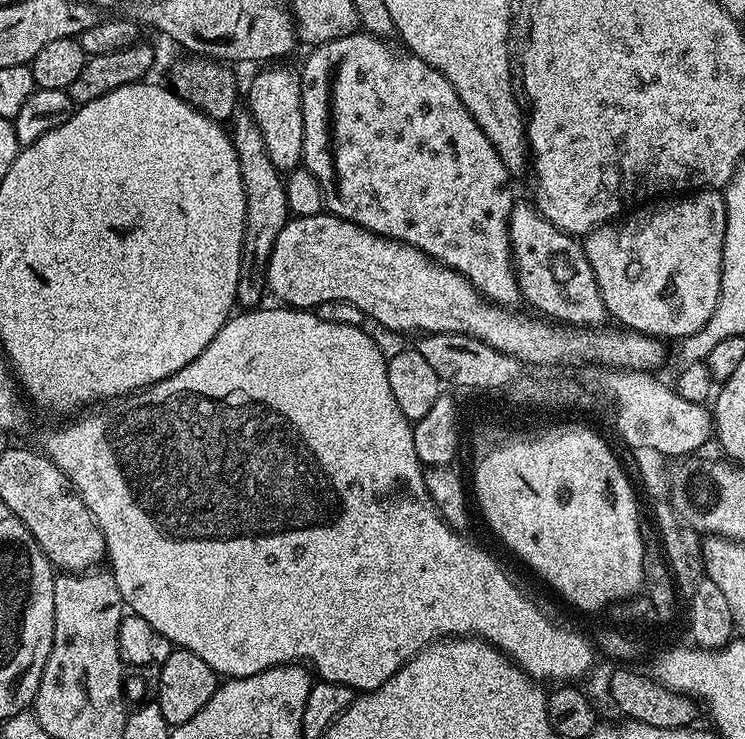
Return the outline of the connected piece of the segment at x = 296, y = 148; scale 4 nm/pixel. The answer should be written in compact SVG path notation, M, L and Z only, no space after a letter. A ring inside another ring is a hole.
M268 66L252 80L252 90L247 92L247 107L262 130L262 139L266 142L266 152L281 174L287 174L301 167L304 159L304 123L302 122L302 102L300 101L300 78L288 68Z

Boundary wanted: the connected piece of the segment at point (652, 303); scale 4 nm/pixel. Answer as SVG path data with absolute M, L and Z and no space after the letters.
M701 188L657 204L660 205L656 208L656 220L652 216L636 216L625 224L602 224L583 237L582 247L594 270L605 313L611 319L613 316L617 325L644 336L687 338L710 322L714 306L718 306L726 234L724 194L714 188Z

